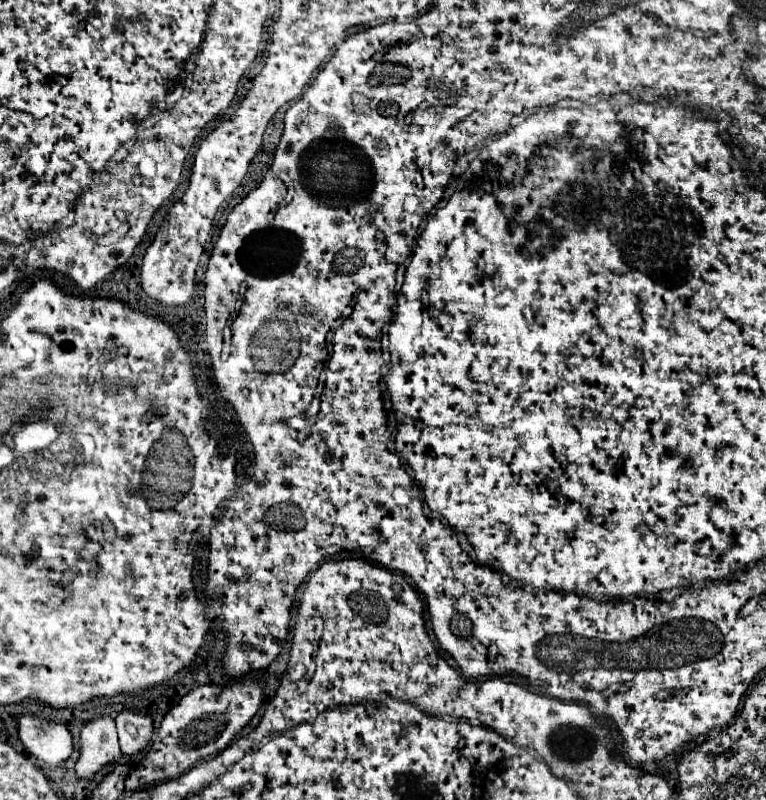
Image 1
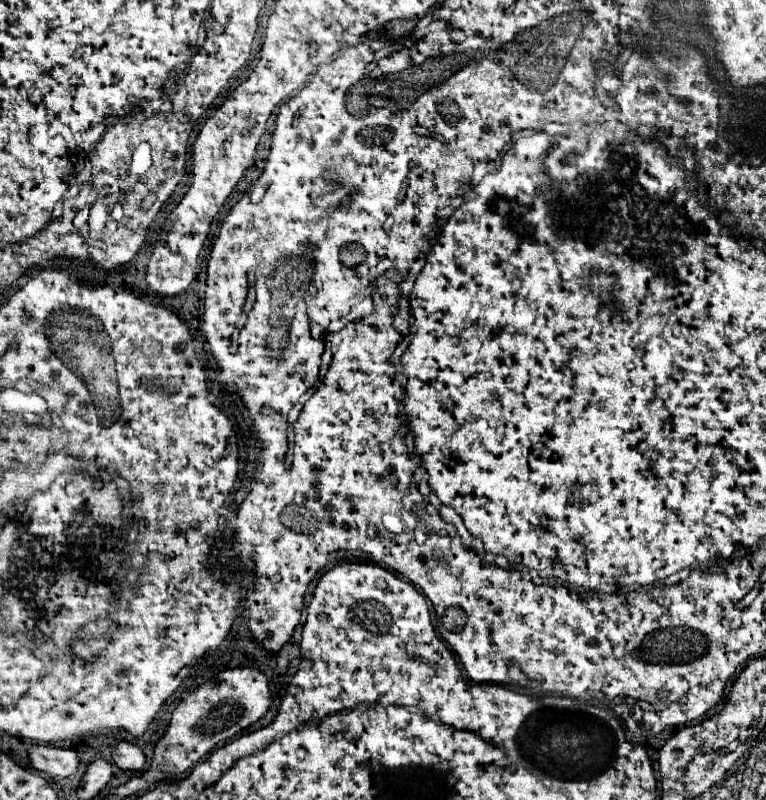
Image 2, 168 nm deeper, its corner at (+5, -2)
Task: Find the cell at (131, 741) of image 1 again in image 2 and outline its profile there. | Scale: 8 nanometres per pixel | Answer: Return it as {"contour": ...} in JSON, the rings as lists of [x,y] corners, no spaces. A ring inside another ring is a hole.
{"contour":[[[129,741],[117,743],[117,747],[111,753],[111,759],[117,767],[129,769],[129,771],[139,771],[145,765],[145,753],[141,751],[139,745],[129,743]]]}

